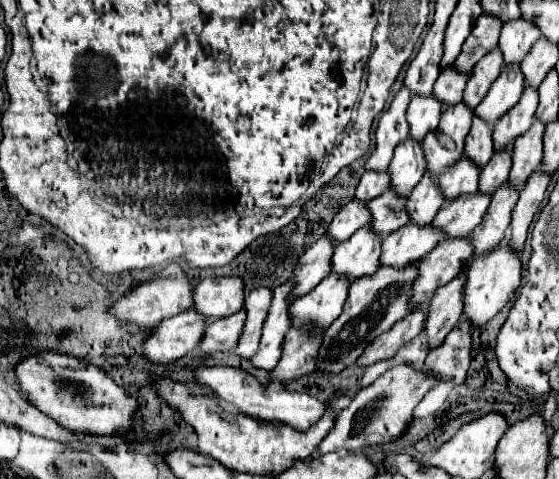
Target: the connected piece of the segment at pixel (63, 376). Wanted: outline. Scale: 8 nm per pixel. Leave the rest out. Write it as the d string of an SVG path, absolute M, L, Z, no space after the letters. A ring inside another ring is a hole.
M56 352L30 356L16 366L16 376L20 388L28 394L30 404L74 432L106 436L116 434L120 428L128 428L134 422L134 412L138 408L136 400L130 398L102 368L86 366L74 356Z

